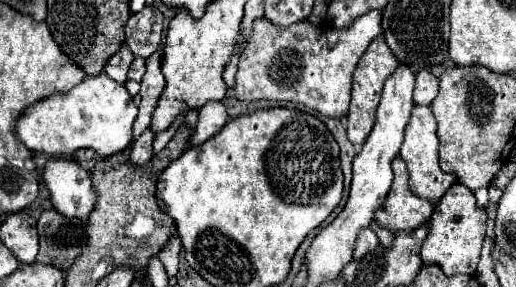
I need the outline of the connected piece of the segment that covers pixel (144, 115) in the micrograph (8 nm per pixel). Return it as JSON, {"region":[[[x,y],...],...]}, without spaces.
{"region":[[[164,48],[156,50],[150,58],[146,58],[146,72],[144,72],[144,78],[140,82],[142,104],[140,104],[138,118],[134,122],[134,140],[138,140],[140,134],[146,128],[150,128],[152,114],[154,114],[158,100],[162,96],[162,90],[164,90],[164,76],[162,76],[162,70],[160,70],[162,56],[164,56]]]}

